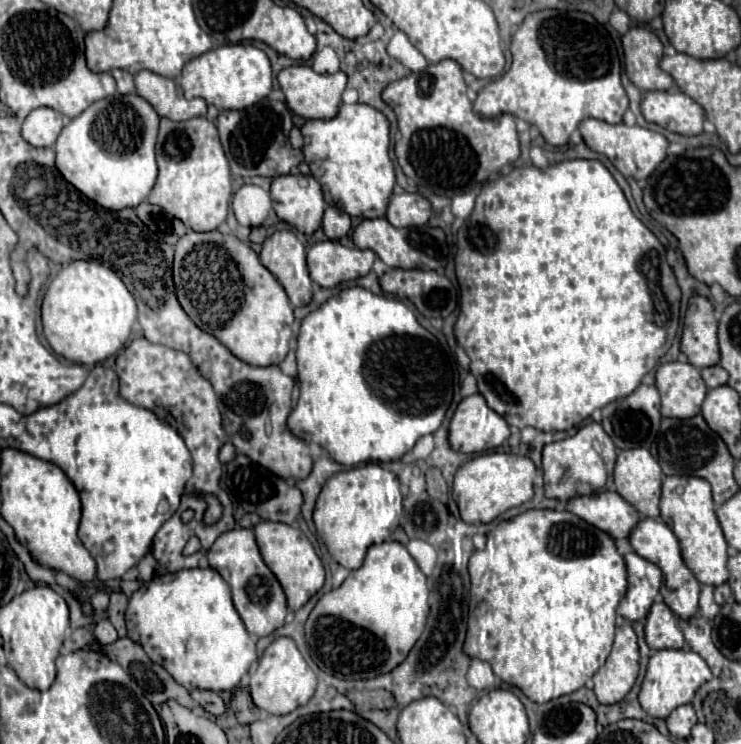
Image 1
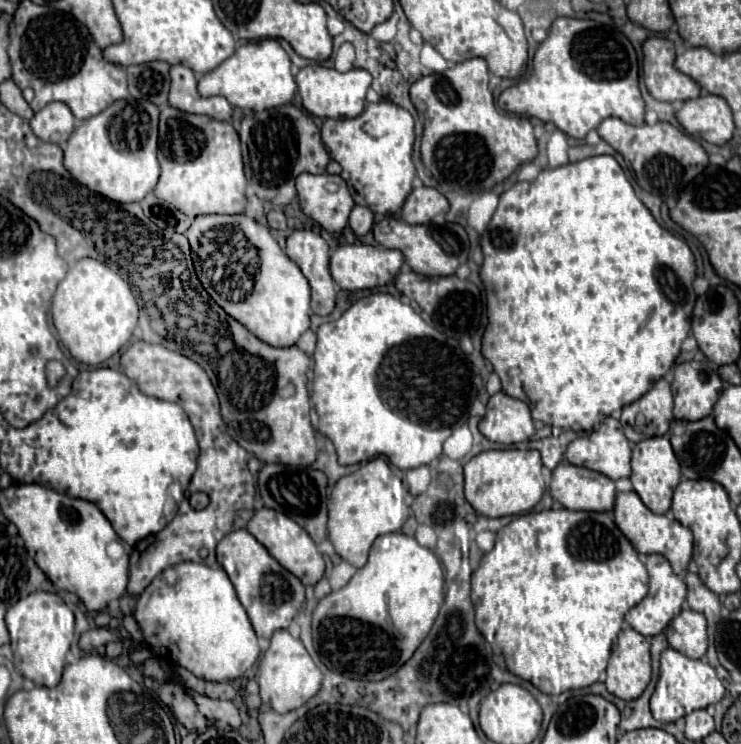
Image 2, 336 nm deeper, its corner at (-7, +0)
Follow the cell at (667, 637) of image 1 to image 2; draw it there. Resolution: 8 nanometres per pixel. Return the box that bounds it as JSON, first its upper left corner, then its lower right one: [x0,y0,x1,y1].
[664,608,708,658]

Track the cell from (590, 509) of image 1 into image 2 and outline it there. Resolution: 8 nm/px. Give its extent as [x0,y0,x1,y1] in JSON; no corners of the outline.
[550,464,616,512]

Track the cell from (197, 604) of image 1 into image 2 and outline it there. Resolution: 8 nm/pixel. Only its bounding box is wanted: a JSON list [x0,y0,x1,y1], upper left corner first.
[134,562,260,682]

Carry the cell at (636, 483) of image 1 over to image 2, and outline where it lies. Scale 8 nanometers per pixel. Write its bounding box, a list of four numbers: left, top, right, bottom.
[632,436,680,514]

